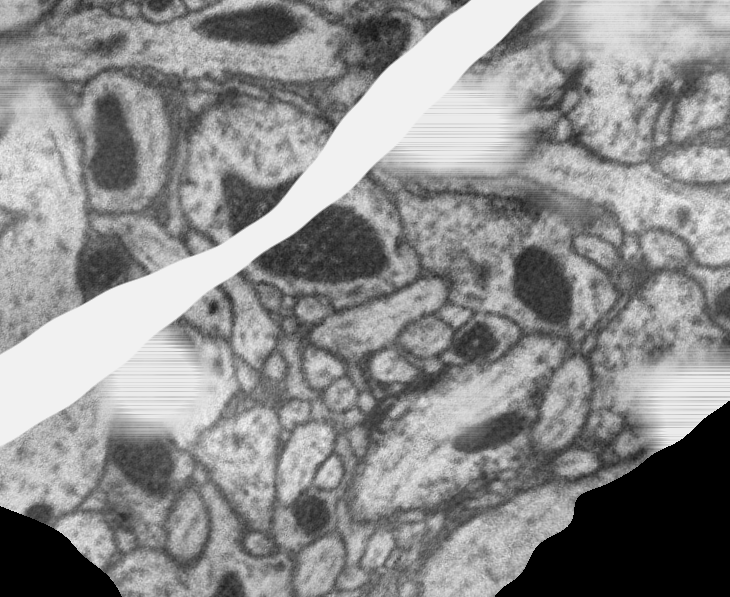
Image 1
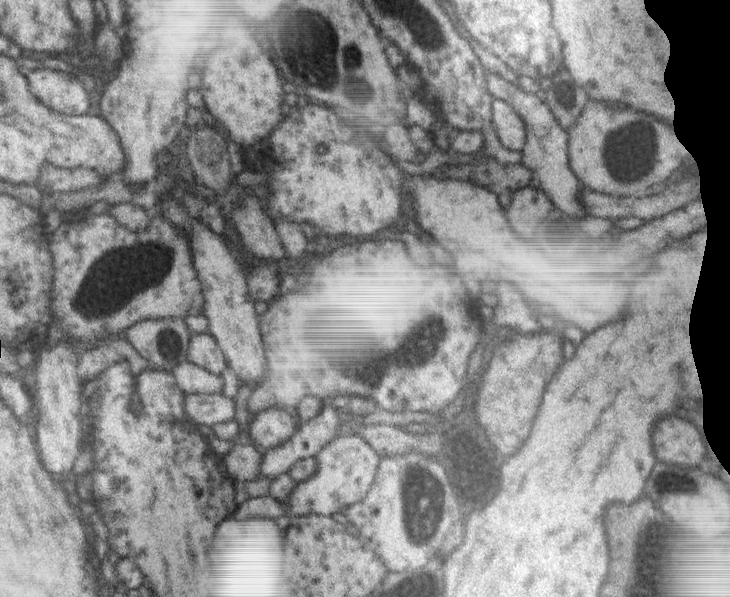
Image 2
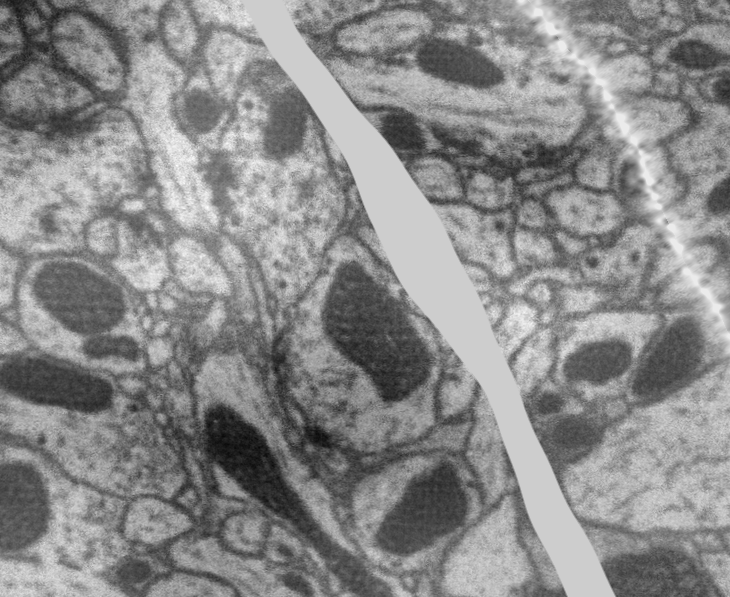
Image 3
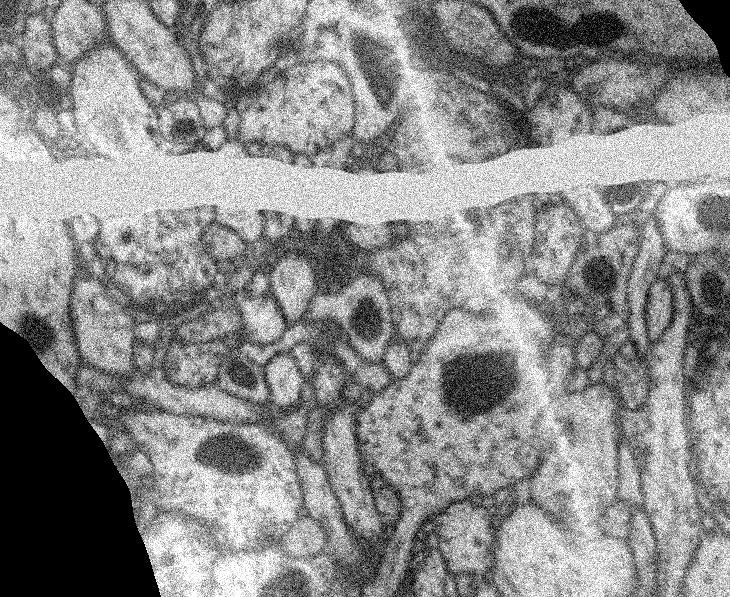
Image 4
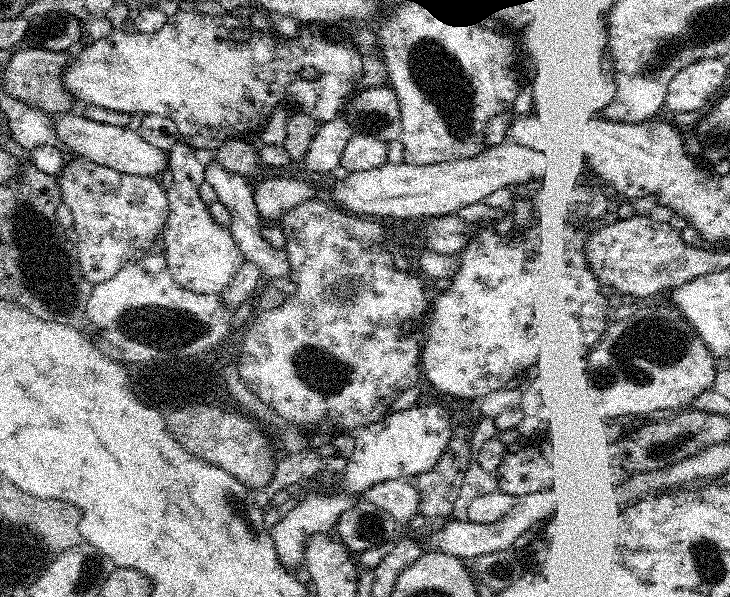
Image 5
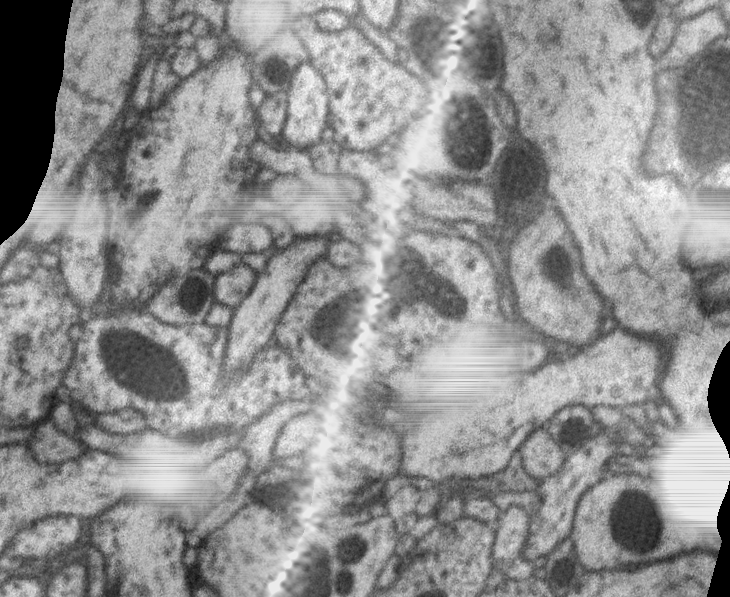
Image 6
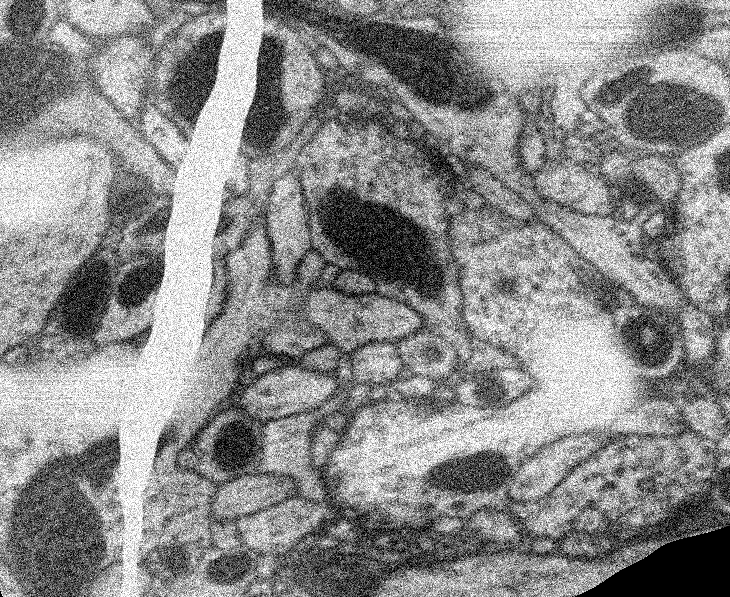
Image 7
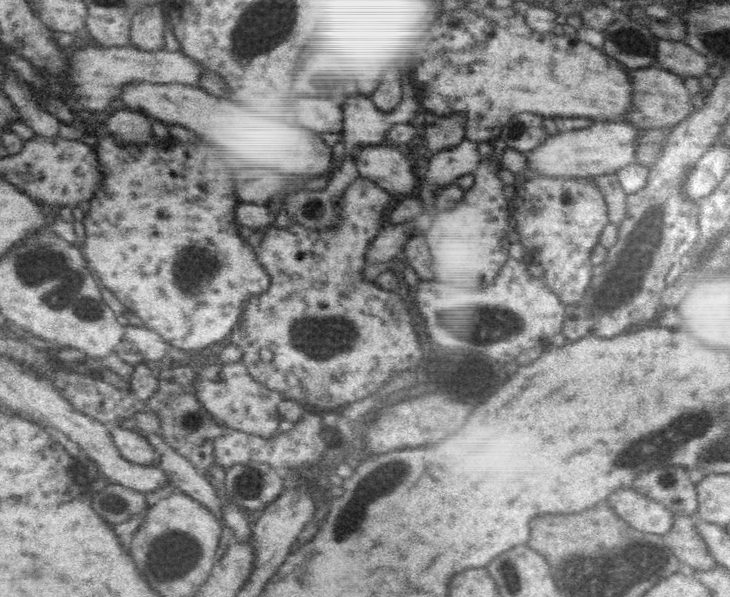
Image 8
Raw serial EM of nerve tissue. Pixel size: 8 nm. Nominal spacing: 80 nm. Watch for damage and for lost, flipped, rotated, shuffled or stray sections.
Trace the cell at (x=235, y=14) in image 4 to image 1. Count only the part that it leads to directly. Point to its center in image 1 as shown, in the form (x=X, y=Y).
(x=240, y=455)

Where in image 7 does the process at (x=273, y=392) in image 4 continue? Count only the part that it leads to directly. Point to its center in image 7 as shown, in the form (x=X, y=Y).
(x=425, y=355)

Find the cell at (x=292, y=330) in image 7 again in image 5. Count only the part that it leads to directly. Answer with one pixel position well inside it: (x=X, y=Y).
(x=274, y=197)

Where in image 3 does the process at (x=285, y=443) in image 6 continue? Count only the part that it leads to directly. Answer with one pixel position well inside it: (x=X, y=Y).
(x=193, y=267)

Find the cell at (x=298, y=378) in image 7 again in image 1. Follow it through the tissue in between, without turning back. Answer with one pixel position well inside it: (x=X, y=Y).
(x=306, y=449)

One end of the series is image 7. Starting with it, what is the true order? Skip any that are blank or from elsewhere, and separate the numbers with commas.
7, 3, 1, 6, 2, 5, 8, 4

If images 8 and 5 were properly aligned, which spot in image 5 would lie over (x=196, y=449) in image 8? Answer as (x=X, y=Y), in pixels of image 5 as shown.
(x=427, y=500)

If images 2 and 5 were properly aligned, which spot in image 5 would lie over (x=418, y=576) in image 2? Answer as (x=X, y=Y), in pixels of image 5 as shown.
(x=81, y=304)

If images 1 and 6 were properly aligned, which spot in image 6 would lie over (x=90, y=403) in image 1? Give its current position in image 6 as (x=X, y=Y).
(x=538, y=67)

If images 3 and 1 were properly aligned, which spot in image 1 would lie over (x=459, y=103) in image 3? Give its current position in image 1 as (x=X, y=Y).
(x=466, y=402)

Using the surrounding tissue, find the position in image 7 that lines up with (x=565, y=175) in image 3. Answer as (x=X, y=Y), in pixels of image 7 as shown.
(x=308, y=421)

